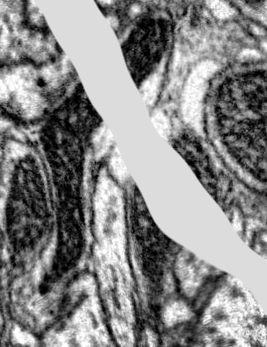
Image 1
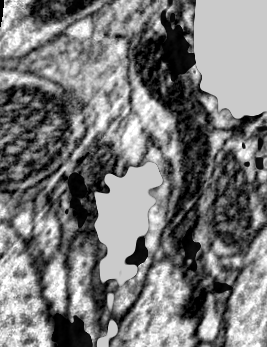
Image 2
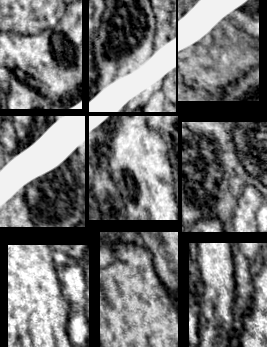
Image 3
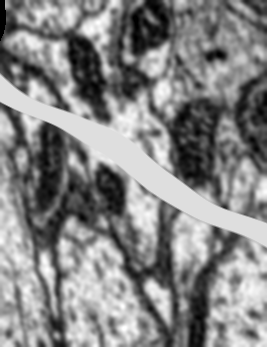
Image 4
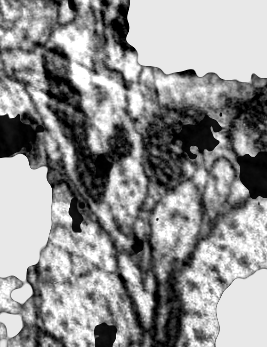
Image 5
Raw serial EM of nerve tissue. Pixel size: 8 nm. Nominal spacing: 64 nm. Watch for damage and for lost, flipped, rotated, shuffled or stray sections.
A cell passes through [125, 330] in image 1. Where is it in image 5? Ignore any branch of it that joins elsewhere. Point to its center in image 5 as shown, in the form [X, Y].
[83, 105]

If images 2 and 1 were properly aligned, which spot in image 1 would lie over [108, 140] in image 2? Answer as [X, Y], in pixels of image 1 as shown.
[183, 122]

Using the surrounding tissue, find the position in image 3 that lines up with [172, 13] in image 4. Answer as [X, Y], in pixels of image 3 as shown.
[155, 9]

